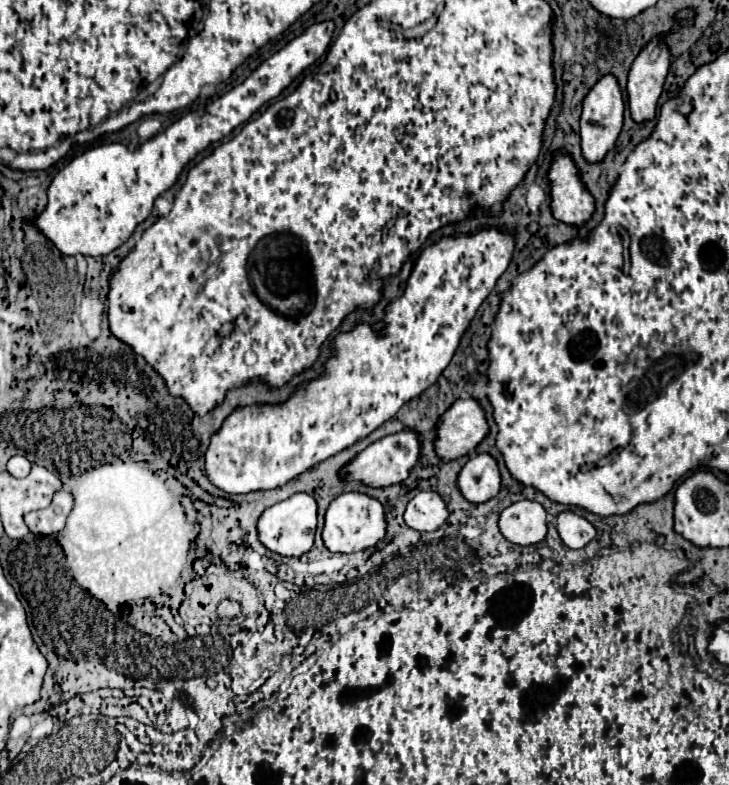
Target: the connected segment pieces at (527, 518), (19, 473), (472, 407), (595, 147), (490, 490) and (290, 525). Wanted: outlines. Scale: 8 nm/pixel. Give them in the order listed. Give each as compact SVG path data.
M518 501L506 507L498 519L502 535L516 545L534 545L546 537L546 511L536 501Z
M12 457L7 463L6 469L12 477L26 477L30 473L30 461L26 457Z
M462 397L440 415L434 451L440 461L454 461L472 453L486 433L488 423L482 407L472 397Z
M602 75L596 85L584 97L584 109L580 119L580 137L582 137L582 151L590 163L598 163L604 155L612 149L620 127L622 127L622 113L624 113L624 99L618 87L618 79L614 75Z
M478 453L468 459L458 475L458 487L470 503L484 503L500 491L498 463L488 453Z
M296 493L272 507L268 507L258 519L258 539L270 551L284 557L300 557L314 545L316 533L316 501L308 493Z

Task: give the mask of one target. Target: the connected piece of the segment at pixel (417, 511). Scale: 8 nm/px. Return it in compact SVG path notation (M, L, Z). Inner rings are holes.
M420 491L408 501L404 511L404 523L414 531L436 531L446 519L446 503L434 491Z

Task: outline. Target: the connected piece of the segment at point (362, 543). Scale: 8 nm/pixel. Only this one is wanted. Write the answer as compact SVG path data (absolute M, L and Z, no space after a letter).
M344 493L336 497L324 515L322 541L332 553L354 553L376 545L386 533L384 507L380 501L364 495L364 493Z

